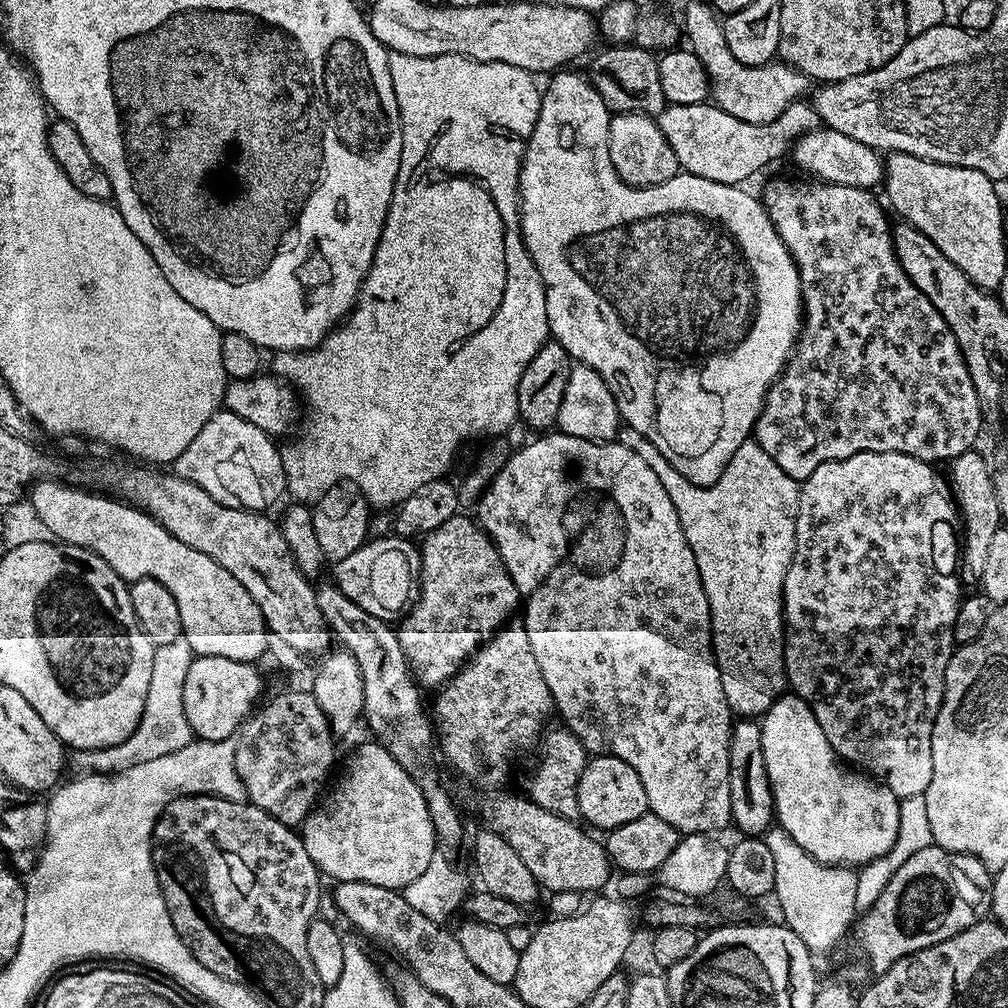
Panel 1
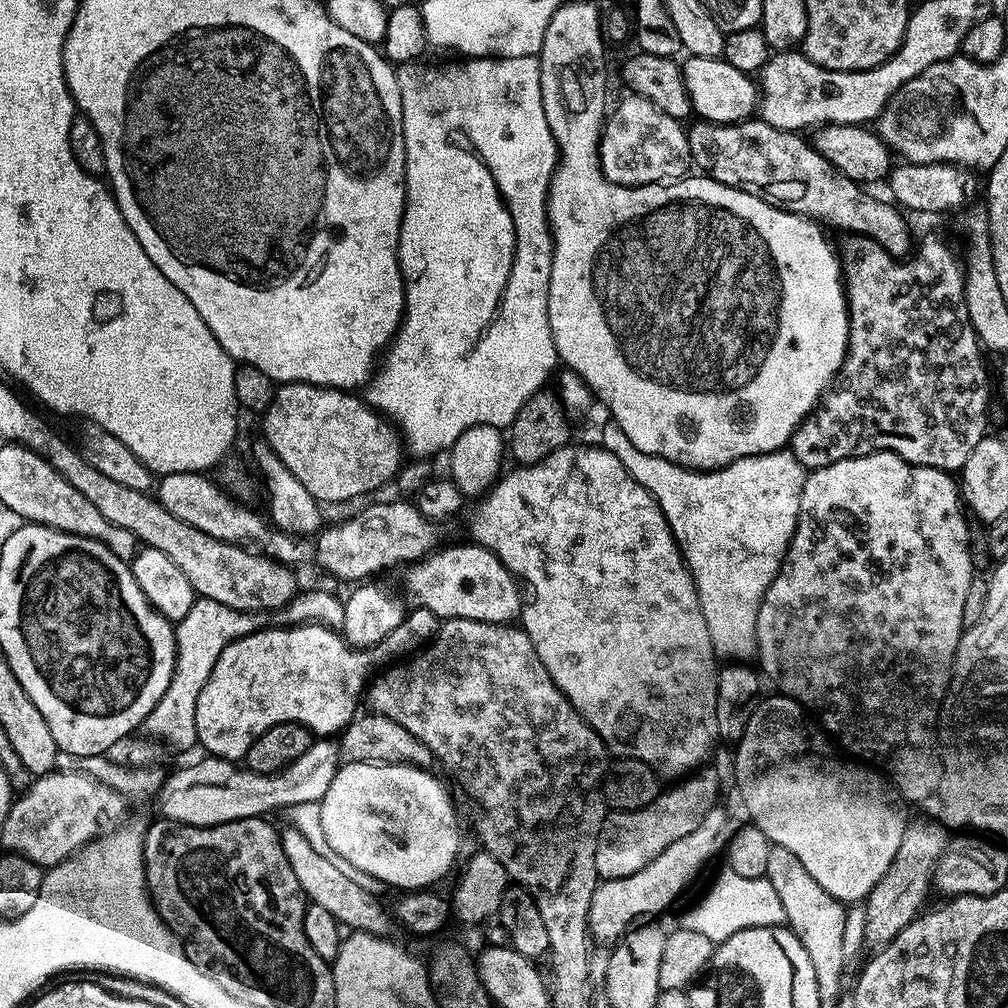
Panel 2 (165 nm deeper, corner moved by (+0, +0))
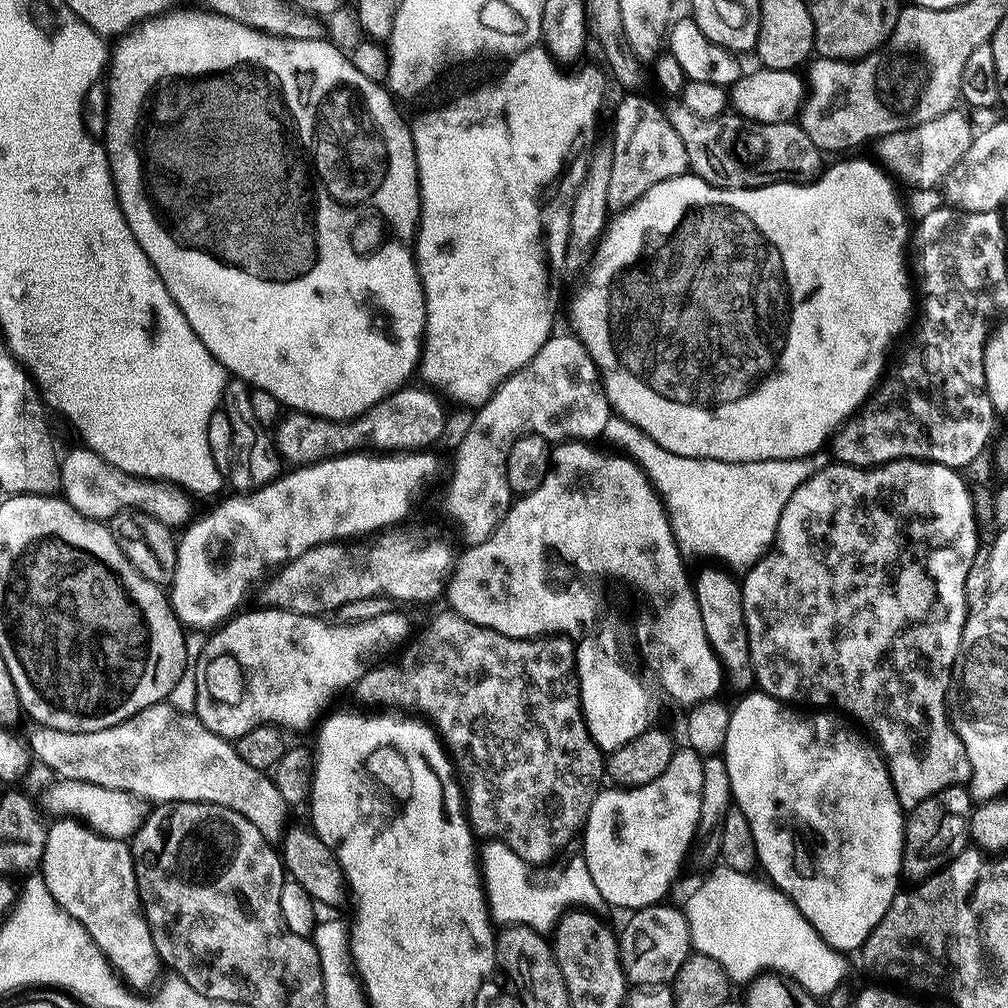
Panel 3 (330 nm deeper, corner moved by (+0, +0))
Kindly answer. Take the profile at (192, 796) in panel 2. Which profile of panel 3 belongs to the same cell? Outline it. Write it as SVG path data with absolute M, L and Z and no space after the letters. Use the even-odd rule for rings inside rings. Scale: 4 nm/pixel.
M57 779L55 783L44 792L44 808L52 818L71 818L87 825L99 836L111 840L127 841L135 836L150 811L149 801L129 792L106 786L94 786L81 780Z

